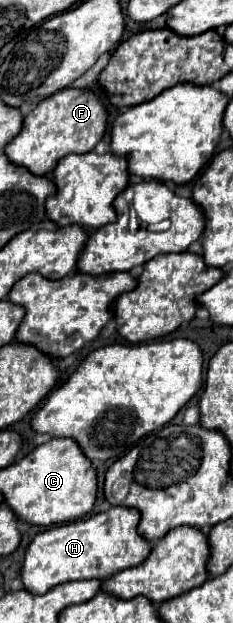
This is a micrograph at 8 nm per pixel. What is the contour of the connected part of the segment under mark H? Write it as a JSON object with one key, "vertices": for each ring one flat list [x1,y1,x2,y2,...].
{"vertices":[[112,507,106,513,96,513,96,515,90,515,86,519,66,523,60,527,52,527,44,533,38,533,26,549,26,557,24,557,24,565,22,565,22,573,20,573,24,587,30,593,42,595,60,583,78,581,78,579,100,579,100,581,104,581,104,579,108,579,108,577,112,577,124,569,140,565,150,555,152,547,144,539,144,535,138,531,138,523,140,523,140,511,138,509]]}

